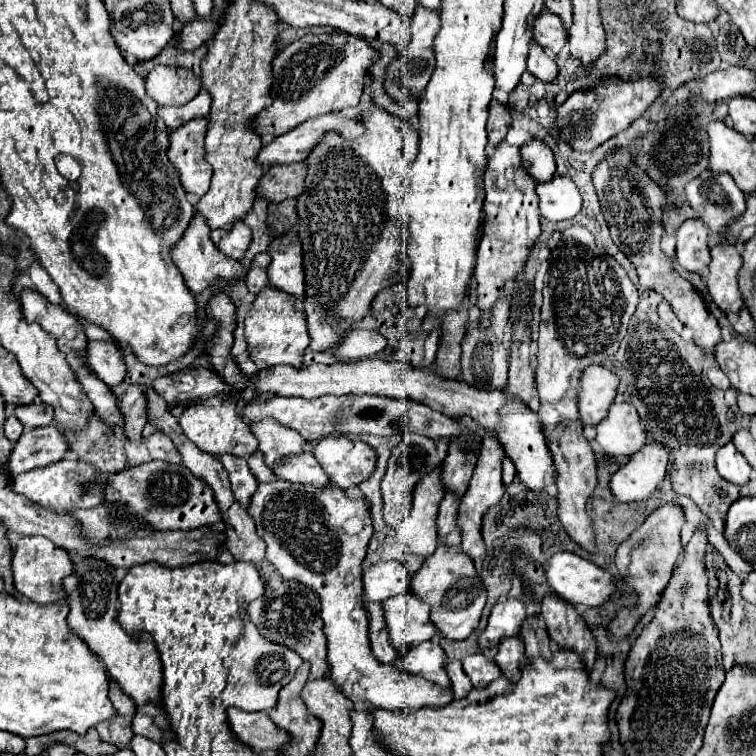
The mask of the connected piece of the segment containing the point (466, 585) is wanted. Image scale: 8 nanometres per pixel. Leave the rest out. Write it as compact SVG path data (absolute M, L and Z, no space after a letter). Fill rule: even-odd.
M437 547L437 551L425 559L423 567L413 577L411 589L419 599L431 605L431 621L443 637L461 641L477 629L487 593L473 561L467 559L461 547Z

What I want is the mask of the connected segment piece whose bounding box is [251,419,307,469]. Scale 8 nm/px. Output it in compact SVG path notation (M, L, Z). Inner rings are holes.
M263 419L261 423L253 423L251 431L259 441L259 451L263 453L265 465L269 469L273 469L275 463L281 461L283 457L303 453L307 445L307 441L299 433L275 423L273 419Z

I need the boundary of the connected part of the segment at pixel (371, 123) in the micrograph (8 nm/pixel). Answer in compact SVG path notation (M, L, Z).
M375 103L369 105L367 111L359 113L357 119L361 121L361 125L365 125L365 133L357 139L347 139L343 137L341 133L325 133L323 139L311 149L309 157L303 161L307 165L307 177L305 177L305 189L303 193L297 197L297 233L299 233L299 239L301 239L301 245L303 245L303 269L305 269L305 283L307 283L307 293L305 293L305 299L303 299L303 309L305 309L305 317L307 317L307 323L309 323L309 335L311 335L311 345L309 349L311 351L327 351L331 347L335 347L341 339L341 335L357 321L361 321L369 309L371 309L371 303L373 299L377 297L379 291L395 285L397 281L405 281L409 279L409 269L411 269L411 261L407 261L407 223L405 219L399 217L399 207L403 205L405 201L405 195L407 195L407 189L409 189L409 183L411 183L411 165L419 153L419 137L417 137L417 129L411 127L409 123L405 123L401 117L377 107Z

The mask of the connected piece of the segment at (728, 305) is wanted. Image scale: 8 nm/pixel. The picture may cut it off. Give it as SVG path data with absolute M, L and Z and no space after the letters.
M729 243L713 245L711 261L707 267L709 267L707 289L713 301L721 311L737 313L743 305L743 297L737 289L737 271L741 267L741 255Z

